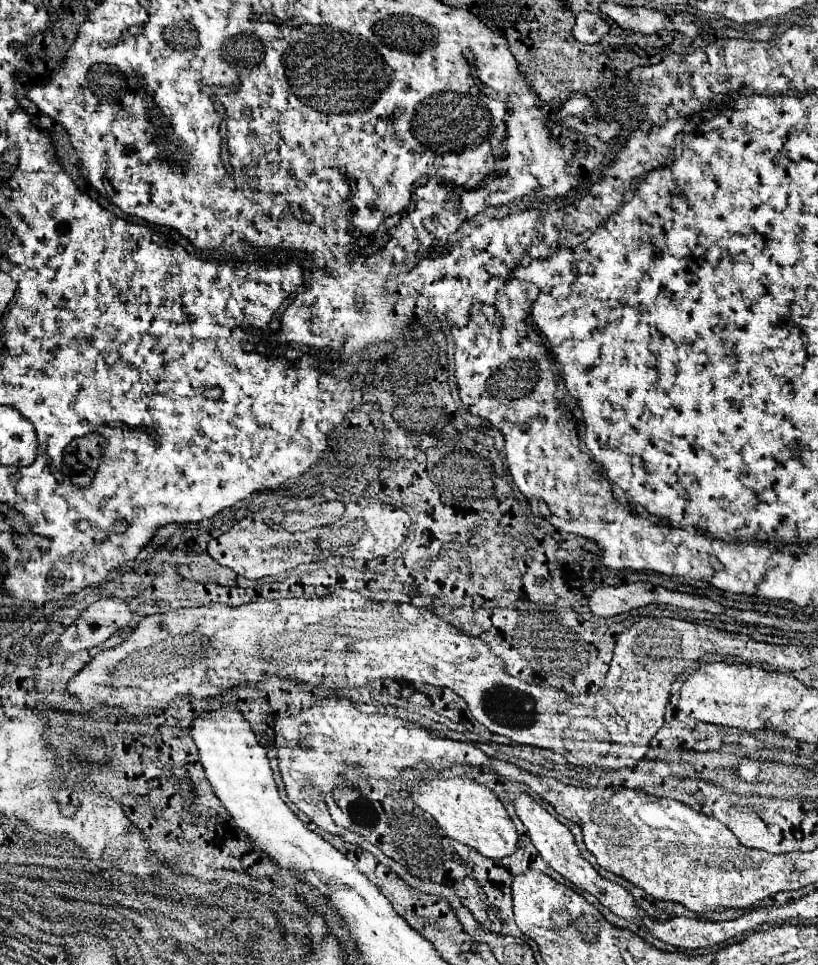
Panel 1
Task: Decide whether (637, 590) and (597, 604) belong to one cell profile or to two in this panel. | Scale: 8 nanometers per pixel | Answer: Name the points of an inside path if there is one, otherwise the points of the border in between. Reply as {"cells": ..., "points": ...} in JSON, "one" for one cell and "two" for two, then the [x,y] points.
{"cells":"one","points":[[608,597]]}

